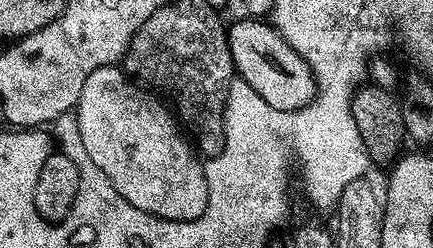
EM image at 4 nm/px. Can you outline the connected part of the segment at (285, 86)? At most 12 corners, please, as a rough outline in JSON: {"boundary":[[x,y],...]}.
{"boundary":[[270,22],[226,37],[234,70],[276,110],[317,93],[313,70]]}

